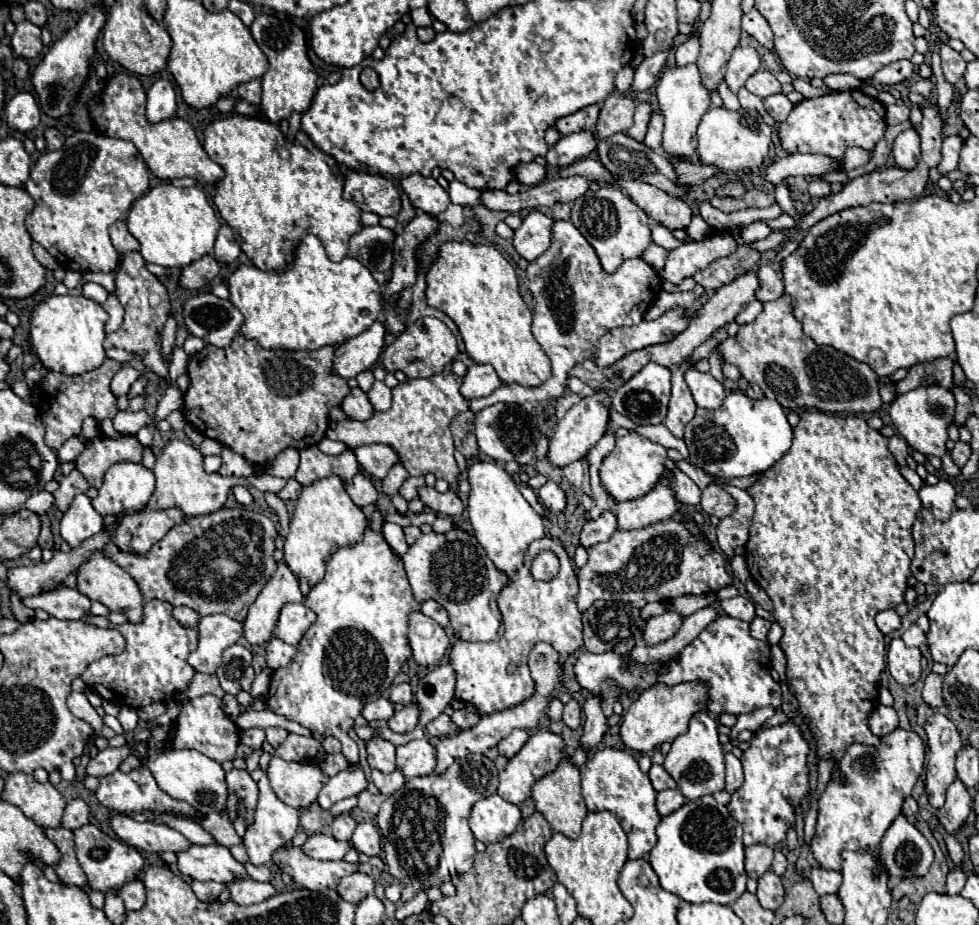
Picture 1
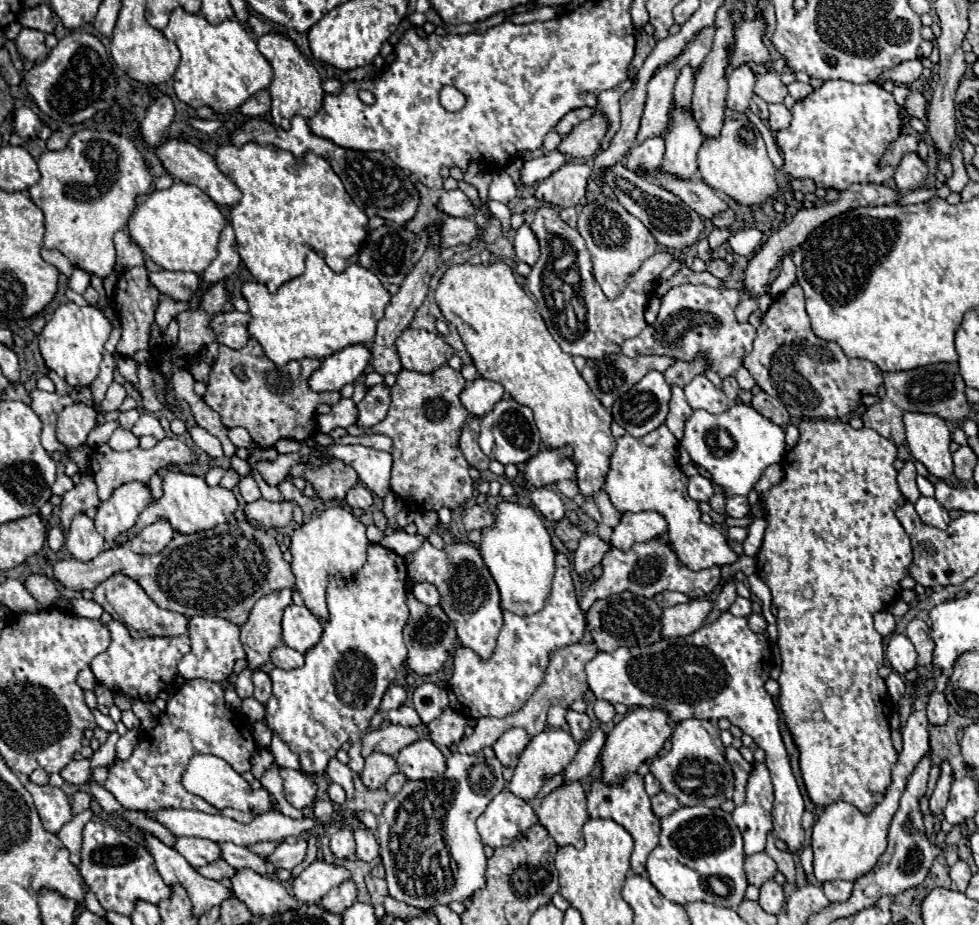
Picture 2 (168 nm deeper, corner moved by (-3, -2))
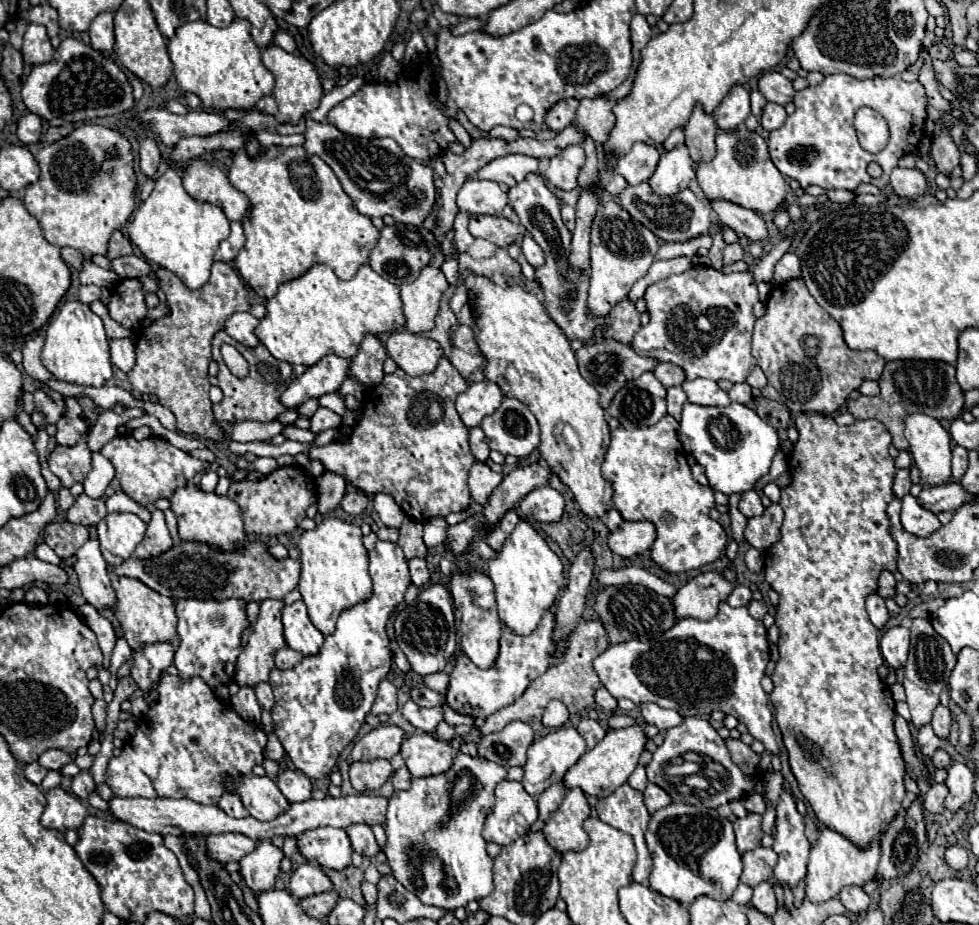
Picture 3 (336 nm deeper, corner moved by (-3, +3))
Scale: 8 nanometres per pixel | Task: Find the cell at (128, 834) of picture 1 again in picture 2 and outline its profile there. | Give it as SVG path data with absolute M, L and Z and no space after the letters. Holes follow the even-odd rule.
M174 837L172 845L190 865L202 867L216 859L220 859L220 849L214 841L200 839L200 837Z

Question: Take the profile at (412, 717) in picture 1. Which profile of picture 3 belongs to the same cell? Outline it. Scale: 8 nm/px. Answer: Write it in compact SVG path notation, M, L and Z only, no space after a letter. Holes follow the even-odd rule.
M380 726L362 736L350 756L354 762L370 762L376 758L392 760L400 752L400 744L404 740L404 732L398 726Z

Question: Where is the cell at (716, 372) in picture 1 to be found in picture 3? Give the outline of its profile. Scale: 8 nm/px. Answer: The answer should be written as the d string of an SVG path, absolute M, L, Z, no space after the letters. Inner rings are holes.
M744 382L744 384L734 384L734 388L728 392L730 400L732 402L738 402L738 404L752 404L752 388Z

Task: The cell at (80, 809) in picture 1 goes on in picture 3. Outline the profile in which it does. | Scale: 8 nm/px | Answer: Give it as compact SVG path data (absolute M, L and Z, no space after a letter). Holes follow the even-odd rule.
M82 770L80 774L76 774L74 778L72 778L72 792L78 796L78 798L88 798L92 792L94 792L94 788L96 788L96 784L94 784L94 780L92 780L92 774L90 774L90 770Z

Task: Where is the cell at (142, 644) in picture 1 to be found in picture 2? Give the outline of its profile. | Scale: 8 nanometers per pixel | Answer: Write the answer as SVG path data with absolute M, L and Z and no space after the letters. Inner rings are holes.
M110 621L106 627L112 635L112 643L108 651L100 653L90 665L96 681L102 687L110 689L112 693L122 693L134 701L138 699L144 703L152 703L160 691L174 685L178 675L178 661L190 651L188 635L134 639L120 621Z

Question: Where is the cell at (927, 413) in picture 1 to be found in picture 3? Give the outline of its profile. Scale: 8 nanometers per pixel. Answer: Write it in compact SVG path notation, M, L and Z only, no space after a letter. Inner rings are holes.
M912 414L906 418L906 440L910 442L910 454L914 458L914 464L920 470L920 478L928 486L940 486L950 482L950 436L940 426L936 418L928 418L926 414Z

